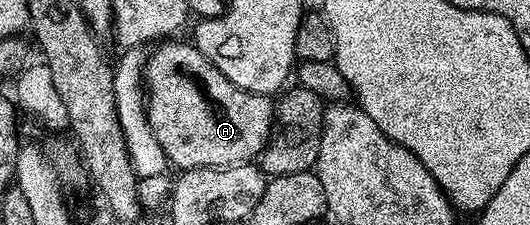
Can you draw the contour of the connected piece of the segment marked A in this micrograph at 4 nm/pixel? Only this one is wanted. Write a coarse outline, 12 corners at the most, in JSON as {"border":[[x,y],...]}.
{"border":[[191,41],[144,64],[148,123],[177,171],[251,163],[273,99]]}

